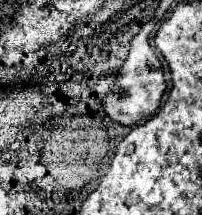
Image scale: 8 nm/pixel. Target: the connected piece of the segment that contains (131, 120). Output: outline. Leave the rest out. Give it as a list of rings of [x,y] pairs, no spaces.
[[[155,16],[144,25],[144,29],[140,29],[140,33],[132,39],[132,45],[130,45],[130,55],[126,59],[126,63],[122,65],[118,77],[116,77],[116,85],[120,87],[120,91],[126,91],[128,95],[126,97],[118,97],[118,95],[112,95],[108,93],[104,97],[104,113],[120,123],[120,125],[136,125],[140,121],[144,121],[146,117],[150,117],[158,107],[160,107],[160,101],[162,101],[162,95],[166,91],[166,81],[164,81],[164,65],[162,61],[158,59],[158,55],[152,51],[150,47],[150,31],[157,29],[161,20],[155,18]]]

